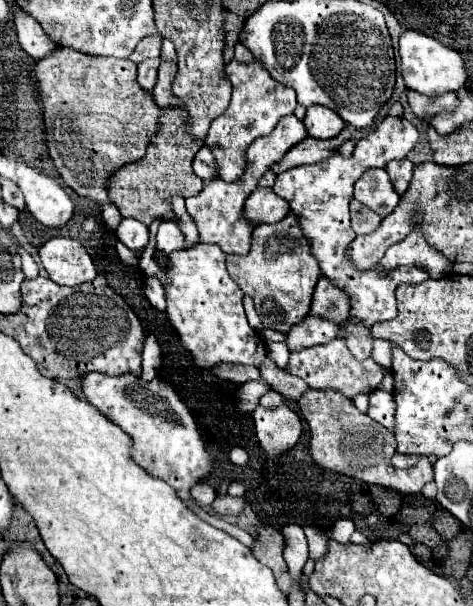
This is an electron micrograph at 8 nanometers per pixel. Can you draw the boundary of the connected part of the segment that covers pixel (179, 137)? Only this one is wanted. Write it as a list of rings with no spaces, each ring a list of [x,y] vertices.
[[[182,107],[160,109],[158,129],[150,137],[146,155],[140,161],[114,169],[114,173],[106,183],[110,201],[120,209],[120,215],[132,217],[144,225],[152,225],[152,221],[158,217],[174,221],[170,209],[170,197],[198,193],[204,187],[200,177],[192,173],[192,159],[200,147],[202,143],[186,133],[186,111]]]

